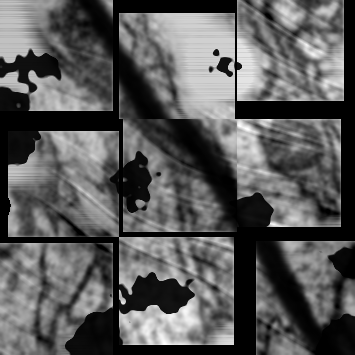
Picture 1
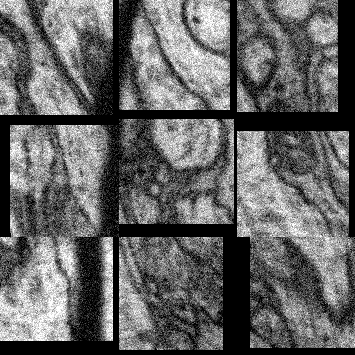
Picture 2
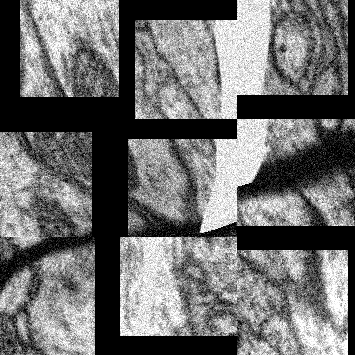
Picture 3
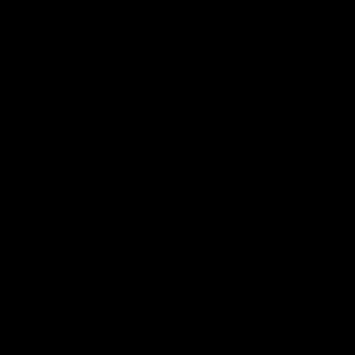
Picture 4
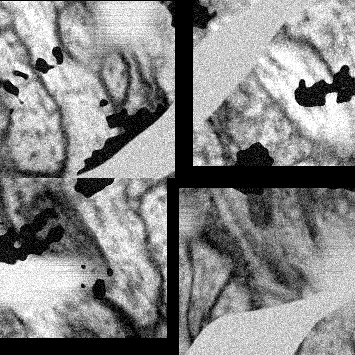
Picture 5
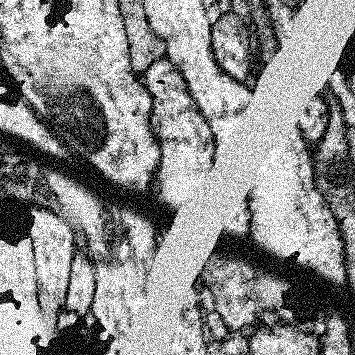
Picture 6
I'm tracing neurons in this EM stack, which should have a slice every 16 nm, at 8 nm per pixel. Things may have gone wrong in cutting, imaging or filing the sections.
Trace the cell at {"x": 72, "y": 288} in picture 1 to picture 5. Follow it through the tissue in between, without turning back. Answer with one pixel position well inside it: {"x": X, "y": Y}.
{"x": 212, "y": 272}

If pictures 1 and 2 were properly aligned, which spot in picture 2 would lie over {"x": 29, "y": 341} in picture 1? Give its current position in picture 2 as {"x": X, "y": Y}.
{"x": 63, "y": 333}

